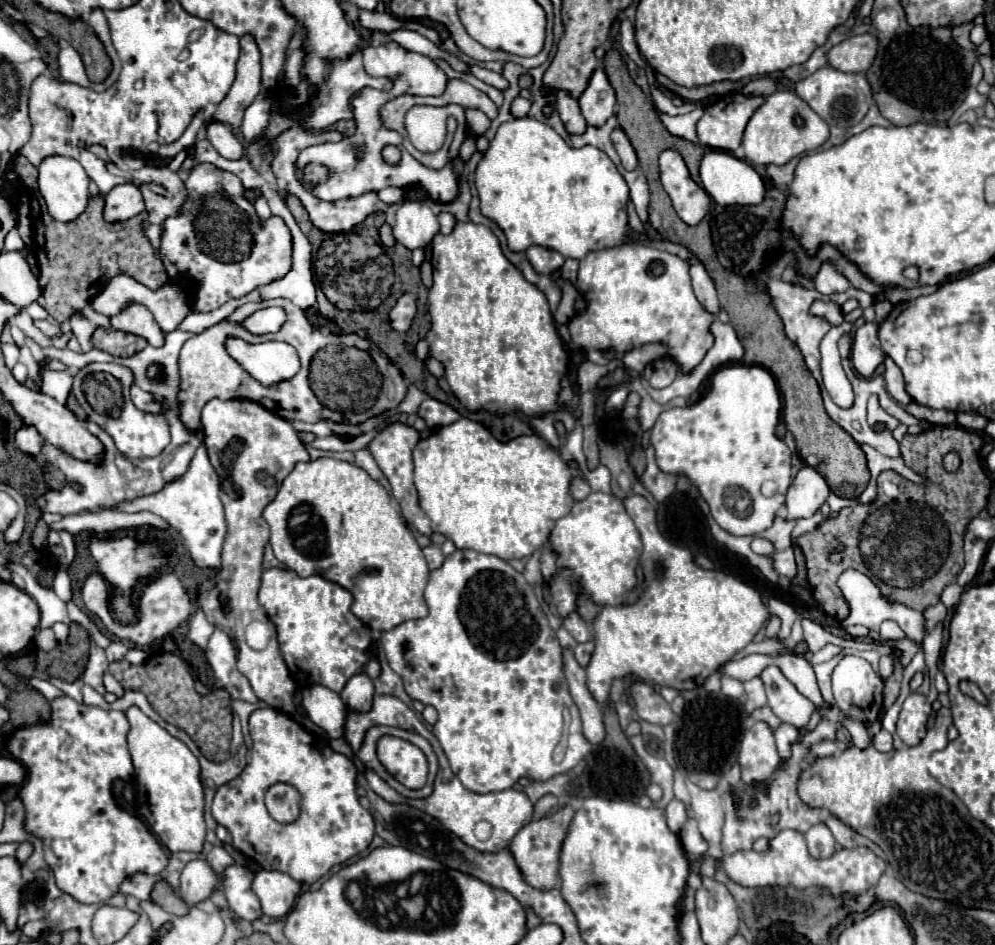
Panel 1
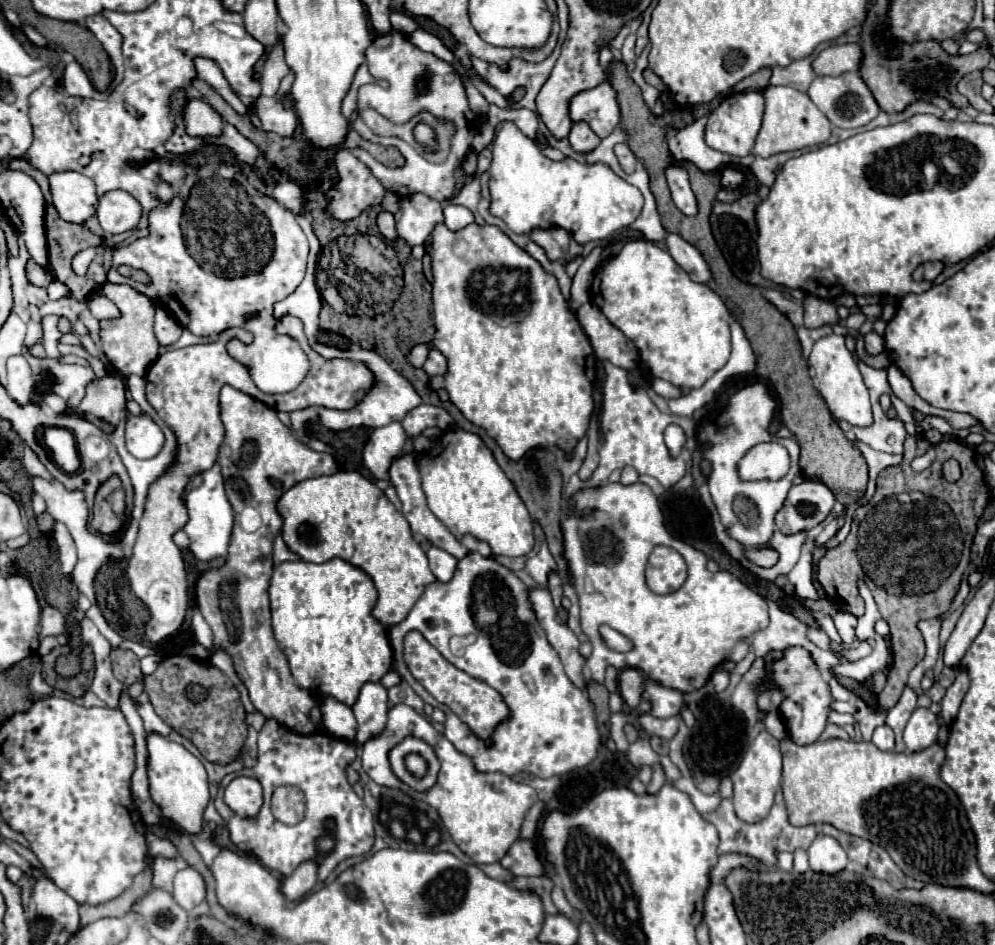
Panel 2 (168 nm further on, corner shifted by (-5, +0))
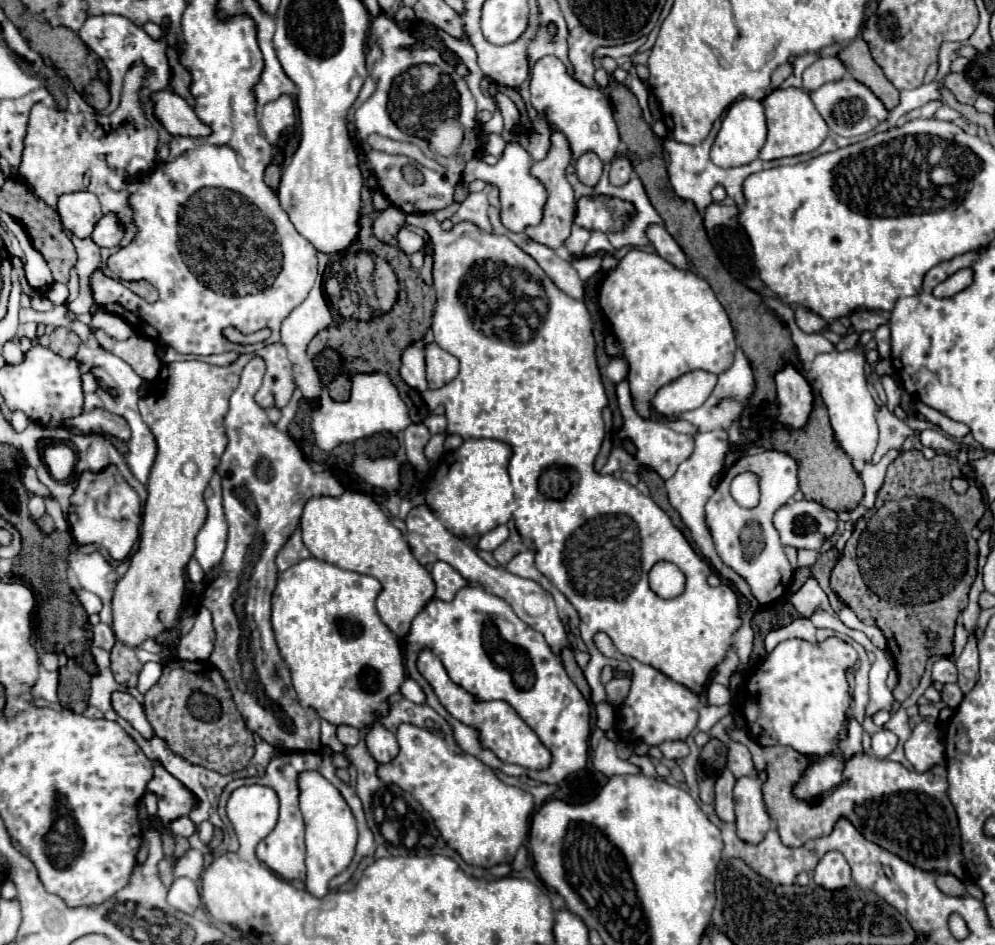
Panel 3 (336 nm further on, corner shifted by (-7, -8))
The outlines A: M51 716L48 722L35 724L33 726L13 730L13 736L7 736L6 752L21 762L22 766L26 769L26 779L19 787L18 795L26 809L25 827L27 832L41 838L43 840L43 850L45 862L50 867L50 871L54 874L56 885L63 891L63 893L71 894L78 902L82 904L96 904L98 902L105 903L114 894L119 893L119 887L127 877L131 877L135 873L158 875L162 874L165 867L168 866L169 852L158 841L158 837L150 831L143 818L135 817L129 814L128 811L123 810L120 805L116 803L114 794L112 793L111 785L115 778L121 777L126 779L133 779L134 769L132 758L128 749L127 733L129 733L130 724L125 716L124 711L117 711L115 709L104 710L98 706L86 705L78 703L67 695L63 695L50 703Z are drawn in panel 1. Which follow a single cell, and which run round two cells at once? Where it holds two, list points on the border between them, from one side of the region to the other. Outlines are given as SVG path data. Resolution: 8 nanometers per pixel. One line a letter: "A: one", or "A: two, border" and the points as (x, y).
A: one

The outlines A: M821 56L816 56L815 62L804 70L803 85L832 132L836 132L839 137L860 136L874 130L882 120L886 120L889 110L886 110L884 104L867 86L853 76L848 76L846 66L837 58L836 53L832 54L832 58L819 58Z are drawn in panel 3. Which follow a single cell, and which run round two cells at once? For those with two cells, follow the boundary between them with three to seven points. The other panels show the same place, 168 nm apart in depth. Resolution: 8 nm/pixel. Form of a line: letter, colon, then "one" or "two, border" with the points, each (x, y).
A: two, border (847, 76), (835, 81), (827, 81), (809, 93)

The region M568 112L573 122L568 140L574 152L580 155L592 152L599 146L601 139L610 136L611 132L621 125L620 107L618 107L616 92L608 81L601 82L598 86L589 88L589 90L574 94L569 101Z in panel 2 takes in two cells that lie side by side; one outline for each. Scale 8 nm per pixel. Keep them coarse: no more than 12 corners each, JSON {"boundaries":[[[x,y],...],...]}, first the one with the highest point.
{"boundaries":[[[608,81],[574,94],[568,112],[598,138],[621,125]],[[586,122],[573,123],[568,140],[586,155],[601,142]]]}

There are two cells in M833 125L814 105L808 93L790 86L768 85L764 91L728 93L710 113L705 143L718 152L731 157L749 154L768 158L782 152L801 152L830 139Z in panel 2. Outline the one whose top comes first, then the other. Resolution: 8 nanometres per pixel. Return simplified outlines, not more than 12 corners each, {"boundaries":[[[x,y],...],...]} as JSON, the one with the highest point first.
{"boundaries":[[[768,85],[751,154],[801,152],[833,125],[808,93]],[[763,91],[728,93],[710,113],[705,143],[751,154]]]}

